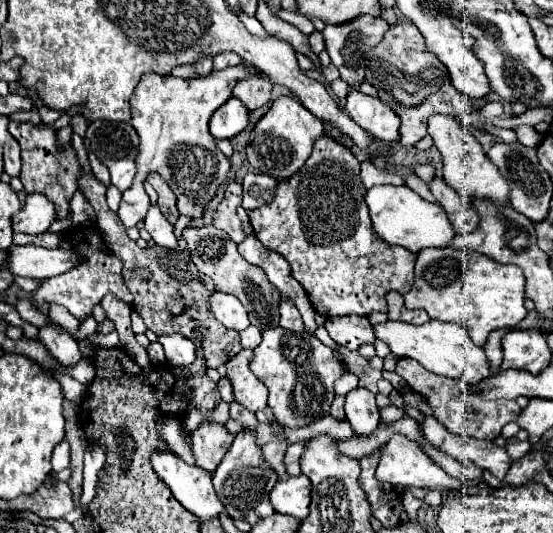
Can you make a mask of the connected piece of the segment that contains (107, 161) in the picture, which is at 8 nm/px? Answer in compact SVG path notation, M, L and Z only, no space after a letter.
M93 120L87 126L87 140L97 158L109 168L111 184L125 192L135 176L139 136L129 122Z

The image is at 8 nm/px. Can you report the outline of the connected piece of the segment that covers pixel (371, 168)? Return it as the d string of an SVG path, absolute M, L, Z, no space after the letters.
M361 162L361 180L365 182L365 188L371 188L375 184L403 184L403 178L397 172L381 170L373 162Z

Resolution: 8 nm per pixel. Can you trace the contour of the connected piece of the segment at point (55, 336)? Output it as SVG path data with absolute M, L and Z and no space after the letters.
M55 326L41 328L39 338L63 368L71 368L73 364L77 364L83 358L79 354L79 346L73 340L73 336L67 332L57 332Z

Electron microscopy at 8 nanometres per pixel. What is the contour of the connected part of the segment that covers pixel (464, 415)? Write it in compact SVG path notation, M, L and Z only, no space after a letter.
M399 358L395 372L417 392L421 394L429 408L433 410L433 416L453 434L459 434L463 438L477 438L477 440L493 440L501 434L501 428L509 422L513 422L519 416L519 404L515 400L481 400L481 394L477 392L463 392L457 388L455 380L439 378L437 374L427 374L427 370L409 358Z

